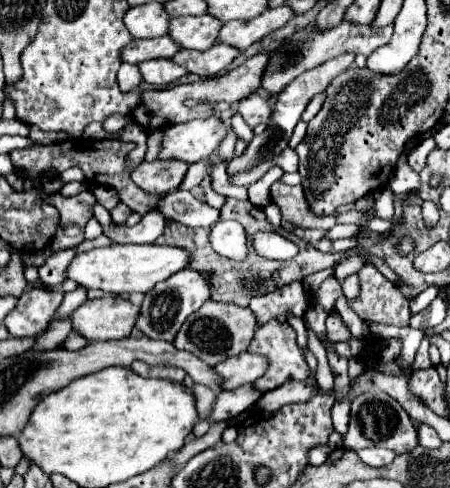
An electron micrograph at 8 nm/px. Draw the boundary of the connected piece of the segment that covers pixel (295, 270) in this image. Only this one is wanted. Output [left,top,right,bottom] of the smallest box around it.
[154,220,342,306]

